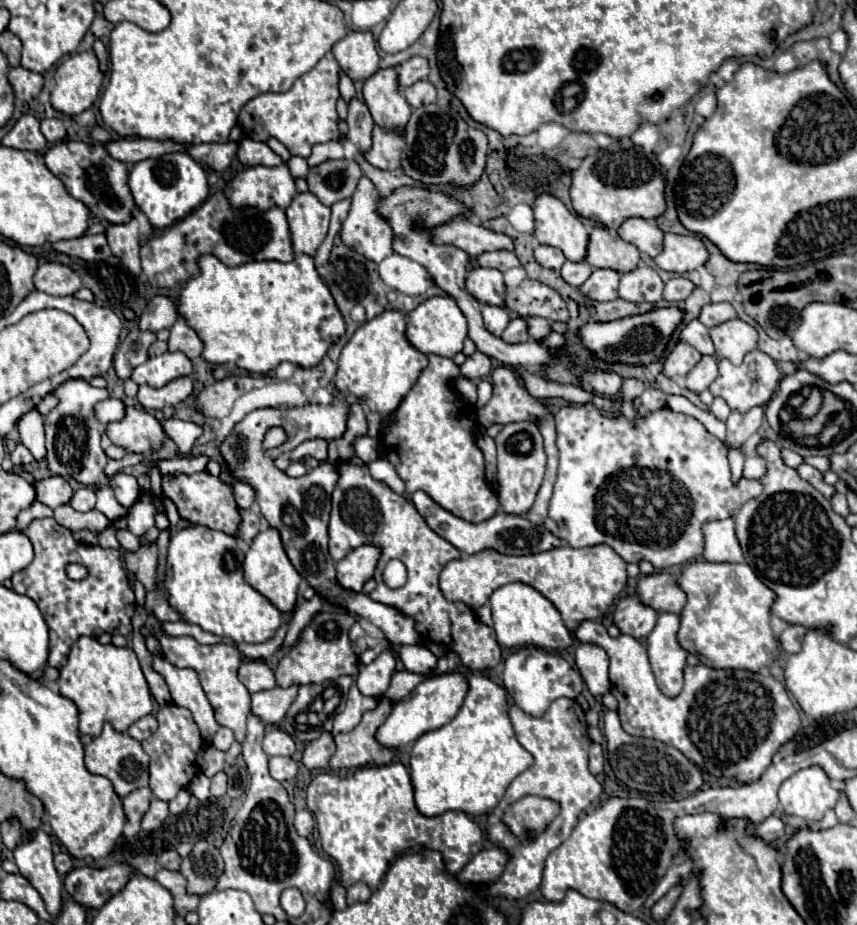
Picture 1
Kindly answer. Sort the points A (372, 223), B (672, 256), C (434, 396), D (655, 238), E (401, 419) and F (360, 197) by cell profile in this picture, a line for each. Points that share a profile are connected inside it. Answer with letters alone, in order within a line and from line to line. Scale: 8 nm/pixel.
A F
B
C E
D

